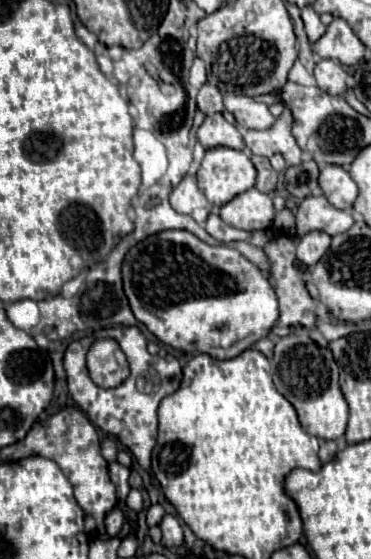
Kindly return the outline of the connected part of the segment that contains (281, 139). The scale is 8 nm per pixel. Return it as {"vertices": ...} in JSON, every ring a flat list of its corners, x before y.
{"vertices":[[288,110,276,120,276,124,268,130,249,130,244,135,246,150,250,154,260,154,270,158,272,154,282,154,288,166,302,162,302,150,290,134,292,114]]}

